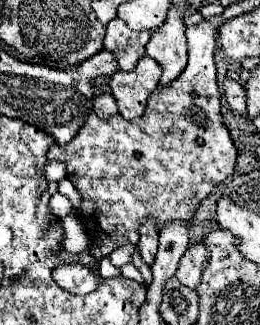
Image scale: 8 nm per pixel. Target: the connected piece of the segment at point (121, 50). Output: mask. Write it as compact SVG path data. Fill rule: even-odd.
M119 19L109 21L107 33L103 39L103 49L111 51L119 69L129 71L137 65L137 61L145 55L145 45L153 31L137 31L133 33Z

